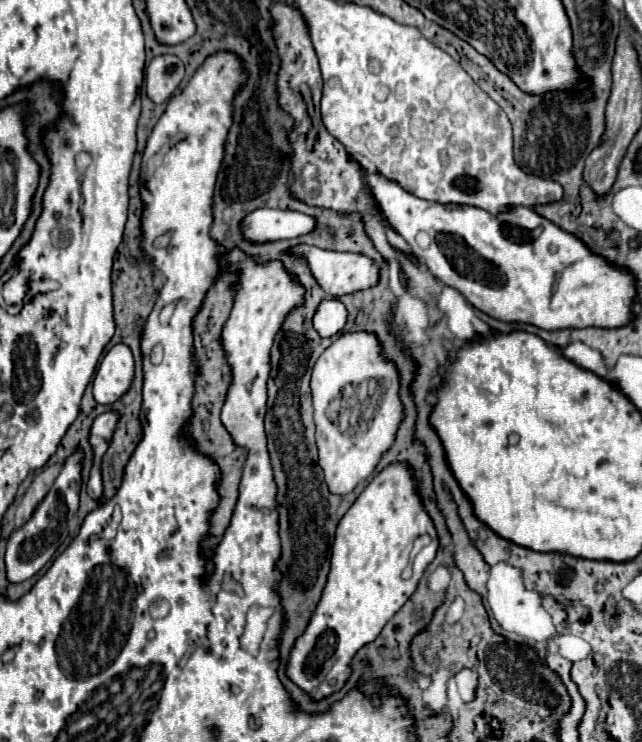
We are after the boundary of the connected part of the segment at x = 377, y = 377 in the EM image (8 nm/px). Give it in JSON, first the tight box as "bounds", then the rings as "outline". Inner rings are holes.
{"bounds":[311,333,402,495],"outline":[[[344,333],[316,361],[311,389],[315,438],[320,451],[318,463],[326,475],[330,493],[348,495],[354,491],[360,481],[372,475],[382,453],[392,445],[402,421],[398,387],[398,373],[394,365],[380,355],[380,345],[374,333]],[[364,385],[370,389],[370,395],[362,395]],[[362,415],[366,415],[366,419],[362,419]]]}

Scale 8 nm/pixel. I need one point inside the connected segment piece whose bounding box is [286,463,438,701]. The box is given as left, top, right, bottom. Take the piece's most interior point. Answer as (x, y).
(372, 546)

